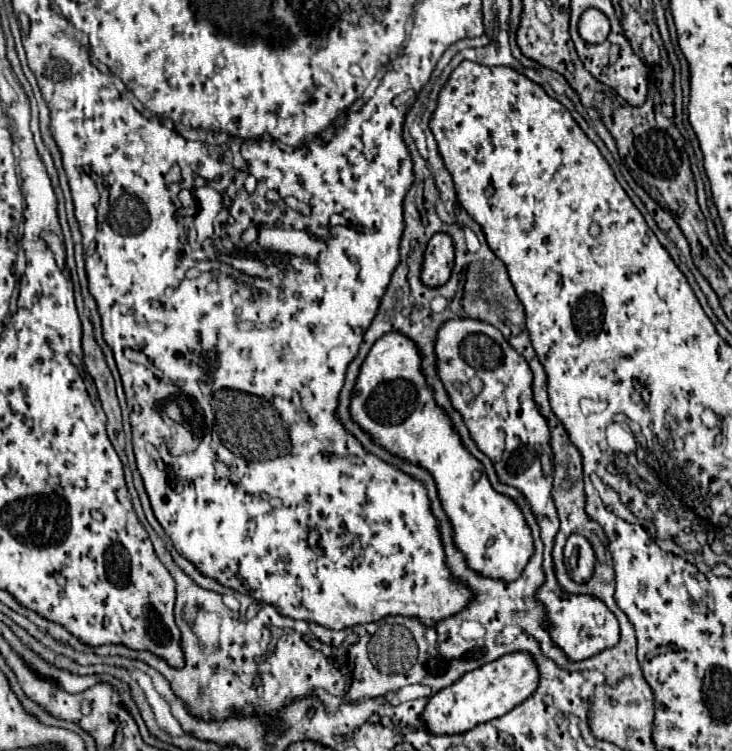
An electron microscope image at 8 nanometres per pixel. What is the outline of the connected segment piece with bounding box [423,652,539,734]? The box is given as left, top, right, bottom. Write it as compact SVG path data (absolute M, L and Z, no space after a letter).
M511 652L473 672L467 672L453 686L439 690L429 700L423 720L431 734L463 734L477 724L489 722L513 710L537 690L539 668L527 652Z

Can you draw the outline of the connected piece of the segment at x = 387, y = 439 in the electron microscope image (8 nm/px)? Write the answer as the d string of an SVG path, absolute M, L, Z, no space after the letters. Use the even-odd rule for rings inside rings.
M389 332L373 344L371 352L367 354L361 366L361 372L359 372L359 378L357 378L353 396L351 396L351 416L363 430L367 430L373 436L377 444L381 444L383 448L387 448L389 452L401 458L407 458L409 462L421 464L433 474L443 510L449 516L453 530L455 530L455 544L465 554L467 564L475 572L483 576L491 576L491 578L501 578L507 582L517 580L521 576L523 568L533 556L533 536L531 536L529 526L525 524L525 516L521 508L517 508L517 504L509 500L509 496L501 496L499 492L493 490L483 464L463 446L461 436L451 424L451 418L433 398L433 388L429 386L423 374L423 368L421 368L419 346L413 340L409 340L405 334ZM475 470L483 474L475 476Z

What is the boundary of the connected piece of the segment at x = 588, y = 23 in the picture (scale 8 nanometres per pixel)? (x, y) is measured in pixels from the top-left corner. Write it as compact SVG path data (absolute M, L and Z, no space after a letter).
M585 10L579 20L579 34L589 44L601 44L609 36L609 18L601 10Z

